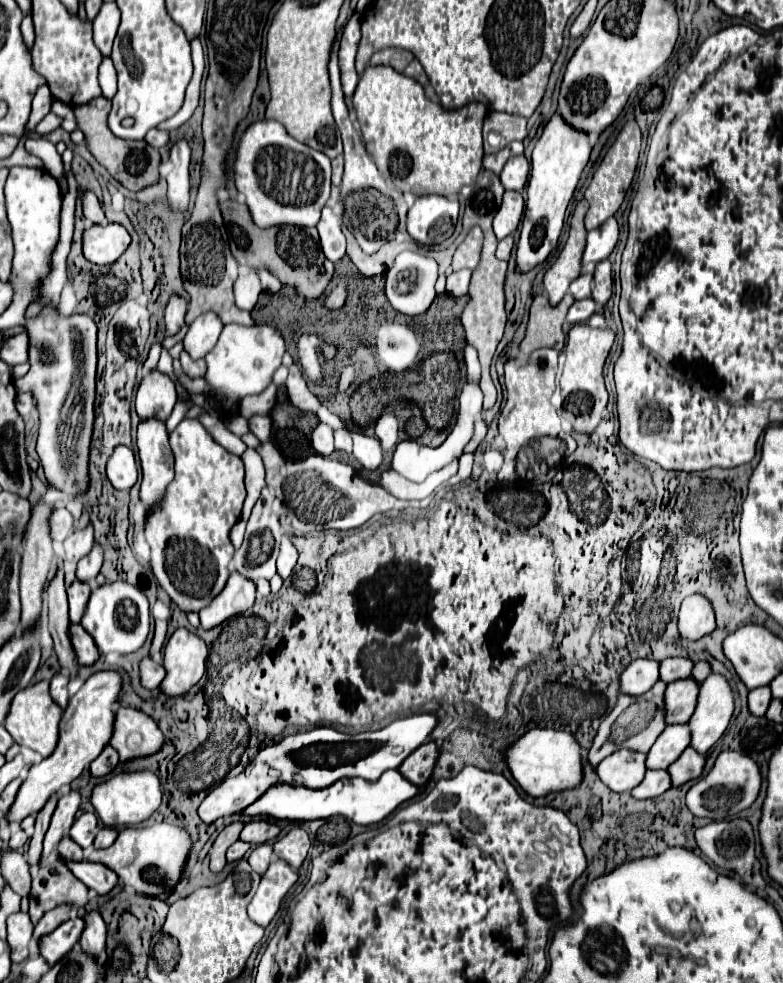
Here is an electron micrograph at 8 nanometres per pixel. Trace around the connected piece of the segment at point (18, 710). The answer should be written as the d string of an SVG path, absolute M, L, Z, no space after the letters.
M41 680L33 686L27 686L25 690L21 690L13 702L11 702L11 710L7 714L5 720L5 728L7 732L13 736L13 740L21 746L27 746L35 752L39 752L43 758L49 756L59 740L59 722L61 722L63 710L61 706L51 698L49 694L49 682Z

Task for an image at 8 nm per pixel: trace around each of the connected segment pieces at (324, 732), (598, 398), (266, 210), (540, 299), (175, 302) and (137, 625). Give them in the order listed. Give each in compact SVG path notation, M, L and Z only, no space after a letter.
M419 714L395 720L377 732L365 732L355 736L337 732L327 726L287 736L281 742L263 748L239 776L225 778L219 786L215 786L201 802L199 816L203 822L211 824L217 818L237 814L245 810L249 804L253 804L261 794L265 794L269 786L279 782L307 788L325 788L345 776L359 776L373 782L385 770L399 768L399 764L425 742L435 724L435 716Z
M575 324L569 330L567 336L567 346L565 346L565 366L563 366L563 374L559 380L559 394L561 394L561 404L559 410L565 418L571 418L571 424L577 432L585 432L591 434L601 420L601 414L607 406L607 390L603 384L603 364L605 358L613 346L615 334L605 328L605 330L595 330L587 324Z
M261 120L247 128L239 142L239 152L233 162L235 186L247 196L247 206L259 228L271 226L315 226L321 208L329 198L331 160L293 140L285 126L275 120Z
M539 294L535 296L533 304L531 304L531 314L529 314L529 324L527 324L527 332L523 342L519 344L521 352L525 356L529 356L533 350L539 348L555 348L555 350L563 350L565 346L565 334L561 330L567 310L573 304L573 296L565 294L565 298L557 304L551 306L547 296Z
M173 294L165 308L165 324L167 324L167 332L171 336L175 336L181 330L181 326L185 324L185 312L187 312L187 300L183 296Z
M119 580L119 582L103 584L91 592L91 600L87 604L81 626L93 636L97 648L103 654L109 654L109 652L131 654L131 652L139 650L147 640L147 634L149 634L149 602L139 588L135 588L127 582Z

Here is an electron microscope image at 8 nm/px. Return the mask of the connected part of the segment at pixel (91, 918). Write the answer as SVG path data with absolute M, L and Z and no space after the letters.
M89 912L83 916L83 920L87 922L87 928L81 936L81 948L85 954L99 960L105 950L105 922L99 912Z

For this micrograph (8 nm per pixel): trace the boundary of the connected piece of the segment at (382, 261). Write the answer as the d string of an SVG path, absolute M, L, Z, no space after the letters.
M345 230L345 234L347 234L347 256L353 260L353 264L359 268L363 276L385 274L393 264L393 256L401 252L399 244L385 244L375 256L369 256L369 254L363 254L355 236L349 230Z

